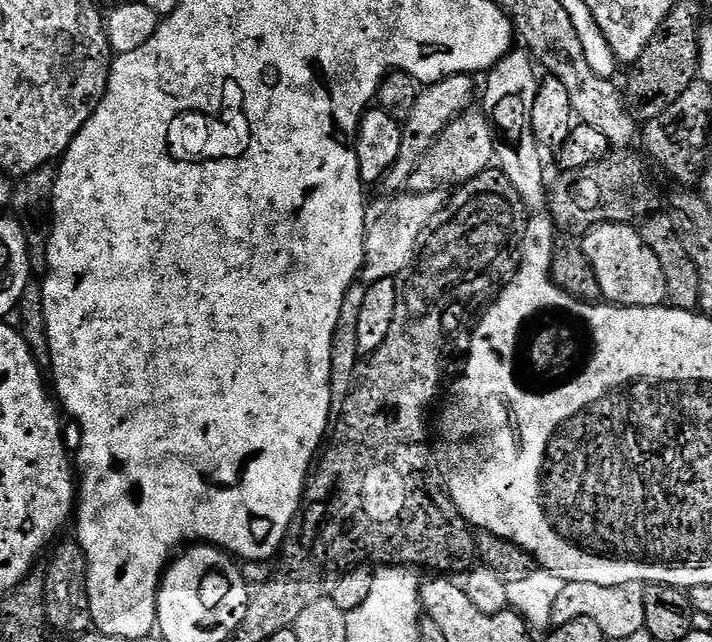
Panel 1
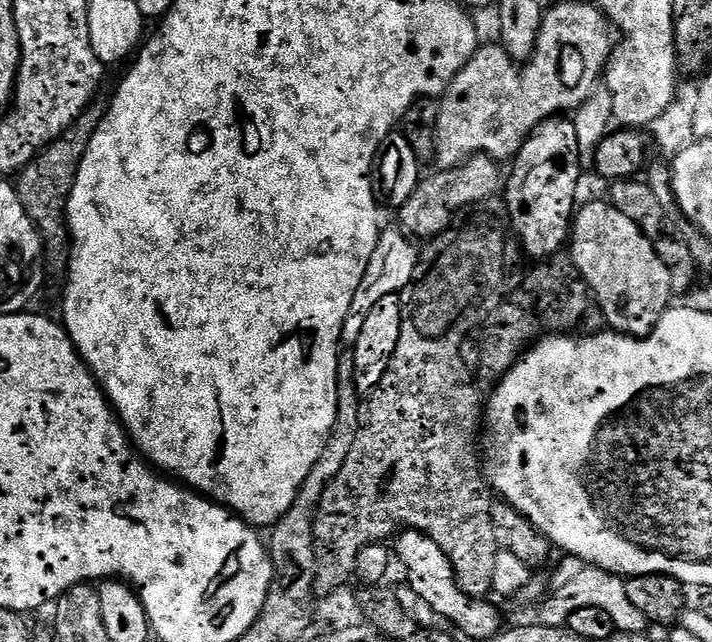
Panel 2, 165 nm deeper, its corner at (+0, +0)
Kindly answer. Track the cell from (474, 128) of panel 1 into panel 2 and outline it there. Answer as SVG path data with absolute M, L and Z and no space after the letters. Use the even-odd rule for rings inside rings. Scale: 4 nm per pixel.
M486 155L472 156L462 161L450 170L433 171L433 176L425 175L420 184L406 198L406 202L399 208L399 227L409 237L420 242L427 242L445 232L452 223L456 213L472 204L482 204L493 199L492 195L499 193L502 188L501 165L492 157ZM417 236L417 237L416 237ZM420 239L420 240L419 240Z

